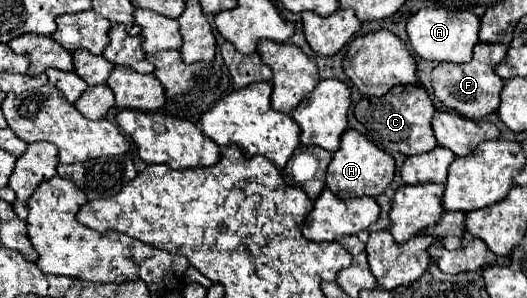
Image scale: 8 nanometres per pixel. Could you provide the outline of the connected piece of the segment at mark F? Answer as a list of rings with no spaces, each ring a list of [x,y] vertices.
[[[479,42],[477,48],[473,50],[473,60],[465,64],[451,64],[443,62],[437,64],[431,72],[431,84],[435,90],[435,96],[451,110],[461,112],[463,116],[469,118],[483,118],[485,114],[497,112],[499,108],[499,94],[503,88],[503,80],[495,74],[495,66],[507,56],[507,46],[505,44],[487,44]]]

